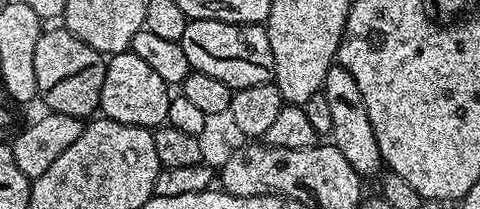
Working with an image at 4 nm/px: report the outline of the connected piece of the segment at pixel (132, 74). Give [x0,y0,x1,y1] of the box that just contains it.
[99,51,172,130]

